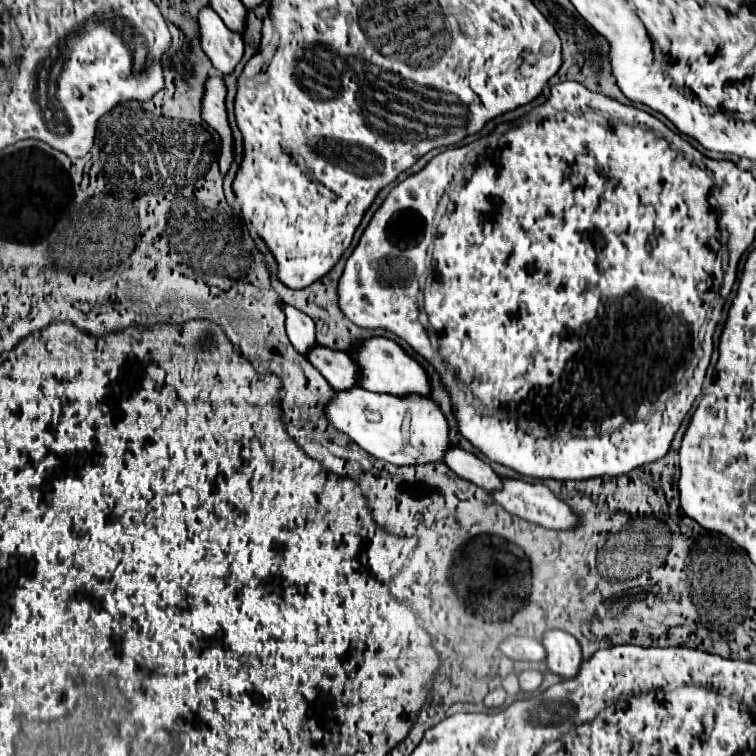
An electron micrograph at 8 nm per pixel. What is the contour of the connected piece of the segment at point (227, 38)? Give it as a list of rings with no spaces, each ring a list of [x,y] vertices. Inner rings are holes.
[[[211,6],[199,10],[199,40],[201,48],[221,74],[233,72],[237,62],[243,56],[243,40],[239,32],[233,32],[225,22],[213,12]]]

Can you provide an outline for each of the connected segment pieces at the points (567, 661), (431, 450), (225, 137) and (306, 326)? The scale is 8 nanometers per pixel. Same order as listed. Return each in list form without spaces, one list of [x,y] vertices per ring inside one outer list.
[[[547,630],[541,636],[541,644],[547,650],[545,664],[551,672],[559,674],[561,678],[571,678],[577,674],[583,656],[579,642],[569,632]]]
[[[355,386],[349,390],[335,390],[333,400],[329,400],[323,410],[329,426],[345,434],[367,454],[395,466],[443,462],[443,452],[451,444],[447,438],[445,416],[439,406],[425,396],[375,394]]]
[[[209,76],[205,82],[205,92],[201,98],[201,118],[207,122],[221,138],[221,152],[219,152],[219,168],[225,174],[229,170],[231,158],[233,158],[233,140],[231,130],[227,124],[227,112],[225,112],[225,94],[227,88],[223,80],[217,76]]]
[[[281,302],[281,310],[285,314],[285,330],[287,330],[287,336],[291,340],[291,344],[295,346],[297,352],[301,354],[307,354],[309,352],[309,346],[315,346],[315,326],[313,326],[313,320],[303,314],[301,310]]]

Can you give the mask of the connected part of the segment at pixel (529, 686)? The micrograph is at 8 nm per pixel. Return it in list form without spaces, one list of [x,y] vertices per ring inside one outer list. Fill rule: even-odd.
[[[535,668],[519,672],[519,684],[521,684],[521,690],[523,692],[535,692],[541,686],[541,680],[543,680],[543,676]]]

